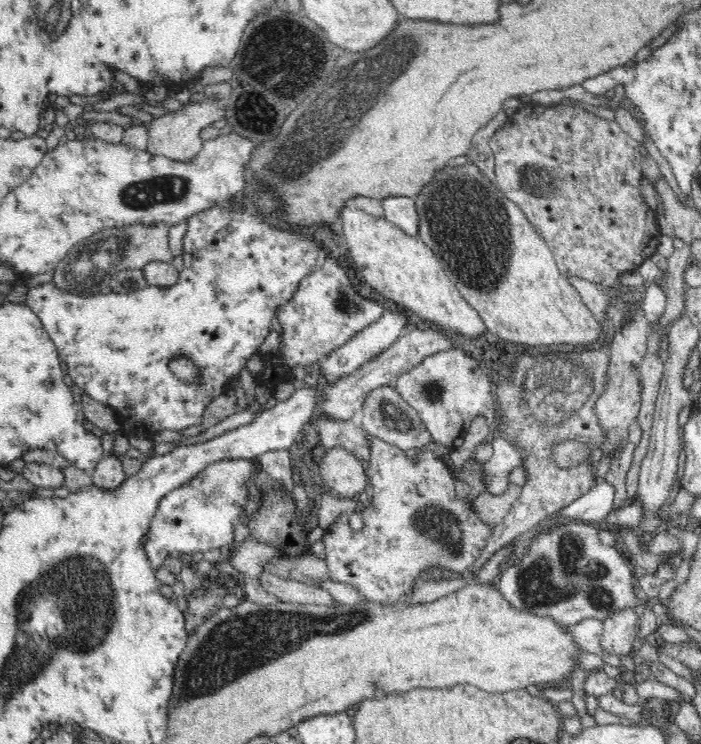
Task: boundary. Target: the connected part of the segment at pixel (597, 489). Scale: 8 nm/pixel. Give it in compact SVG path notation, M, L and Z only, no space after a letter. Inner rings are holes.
M600 480L592 490L588 490L584 496L576 498L568 506L560 508L552 516L563 514L576 522L602 522L606 514L614 508L614 498L616 498L614 486L606 480Z

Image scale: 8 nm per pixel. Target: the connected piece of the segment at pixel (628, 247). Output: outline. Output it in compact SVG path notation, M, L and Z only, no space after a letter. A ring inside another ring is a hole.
M523 104L492 135L489 146L495 158L498 188L540 230L565 277L583 278L613 287L620 283L618 278L622 274L636 271L646 258L657 252L661 233L656 214L639 190L645 151L616 120L561 104L551 108Z

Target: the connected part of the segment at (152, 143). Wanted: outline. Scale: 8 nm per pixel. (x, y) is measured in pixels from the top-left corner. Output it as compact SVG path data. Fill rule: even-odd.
M204 98L199 103L188 102L178 111L170 111L157 118L152 118L147 128L147 151L153 155L162 155L175 161L187 161L200 152L204 140L200 132L211 125L223 124L226 117L224 106L218 101Z

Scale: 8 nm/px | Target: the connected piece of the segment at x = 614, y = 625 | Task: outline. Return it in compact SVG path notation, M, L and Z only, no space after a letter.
M634 607L619 610L614 616L603 621L603 633L600 643L604 651L623 656L630 653L636 640L638 614Z

